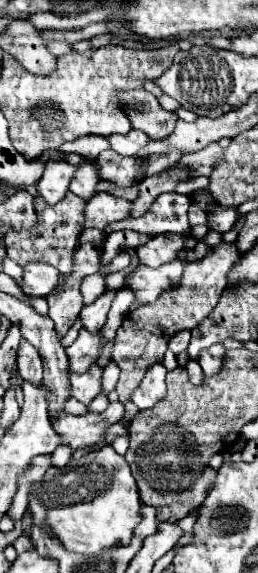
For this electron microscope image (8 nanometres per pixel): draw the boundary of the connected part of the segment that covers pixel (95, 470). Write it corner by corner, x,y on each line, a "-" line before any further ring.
109,445
97,453
89,453
81,461
73,459
67,467
51,467
45,477
33,485
29,507
35,523
47,521
67,551
85,557
95,557
117,545
129,545
135,527
143,519
143,501
131,469

